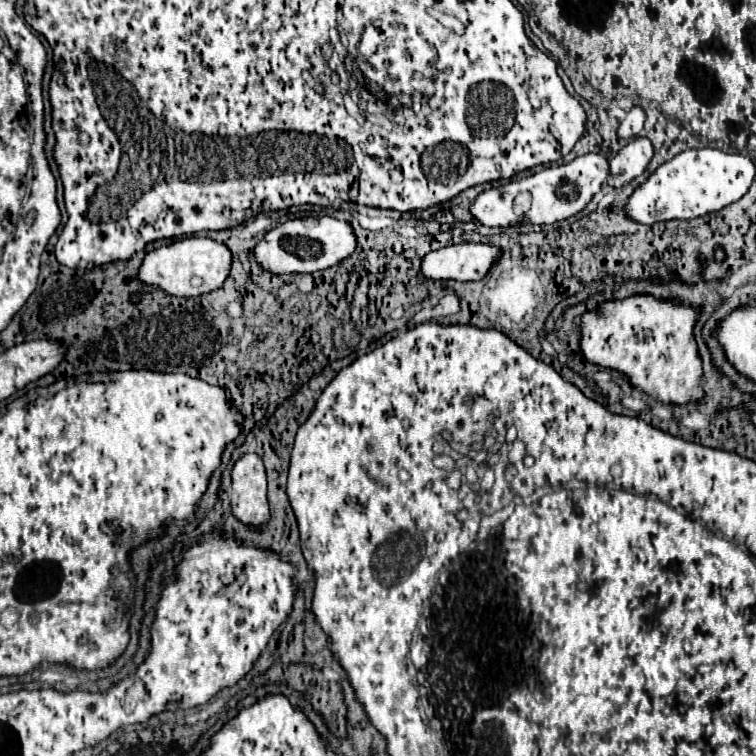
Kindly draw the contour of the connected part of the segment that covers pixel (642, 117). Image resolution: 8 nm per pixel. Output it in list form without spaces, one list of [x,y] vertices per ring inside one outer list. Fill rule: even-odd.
[[[638,105],[632,107],[628,111],[628,115],[626,115],[626,119],[618,127],[618,137],[620,139],[632,139],[632,137],[636,137],[642,131],[644,121],[646,121],[646,113],[642,111],[642,107],[638,107]]]

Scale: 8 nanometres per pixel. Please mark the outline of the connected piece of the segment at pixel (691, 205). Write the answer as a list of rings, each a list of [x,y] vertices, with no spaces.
[[[710,147],[690,149],[660,165],[648,181],[632,193],[626,213],[630,219],[646,225],[668,219],[694,219],[738,201],[752,185],[752,179],[754,163],[740,153],[722,153]]]

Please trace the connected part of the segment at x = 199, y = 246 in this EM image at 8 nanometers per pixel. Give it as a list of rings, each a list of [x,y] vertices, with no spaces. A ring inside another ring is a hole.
[[[184,237],[172,245],[150,251],[144,257],[138,279],[146,285],[158,285],[174,297],[188,297],[188,293],[190,297],[198,297],[220,289],[230,275],[230,265],[232,251],[224,243],[218,243],[210,237]]]

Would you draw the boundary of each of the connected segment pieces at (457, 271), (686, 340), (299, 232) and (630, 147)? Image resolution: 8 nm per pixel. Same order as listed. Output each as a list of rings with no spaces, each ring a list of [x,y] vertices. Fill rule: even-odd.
[[[458,243],[428,253],[422,261],[422,273],[430,279],[480,281],[500,257],[498,245]]]
[[[652,295],[602,301],[594,311],[580,315],[580,353],[588,363],[624,375],[634,389],[660,403],[696,403],[704,397],[700,389],[702,359],[694,339],[698,315],[698,307],[654,299]]]
[[[304,217],[286,221],[264,235],[254,249],[258,263],[270,273],[316,273],[324,271],[356,251],[356,233],[348,221],[332,217]]]
[[[638,137],[630,141],[624,149],[616,153],[614,159],[610,159],[610,175],[608,185],[622,187],[630,183],[634,177],[642,175],[654,155],[654,147],[648,139]]]

